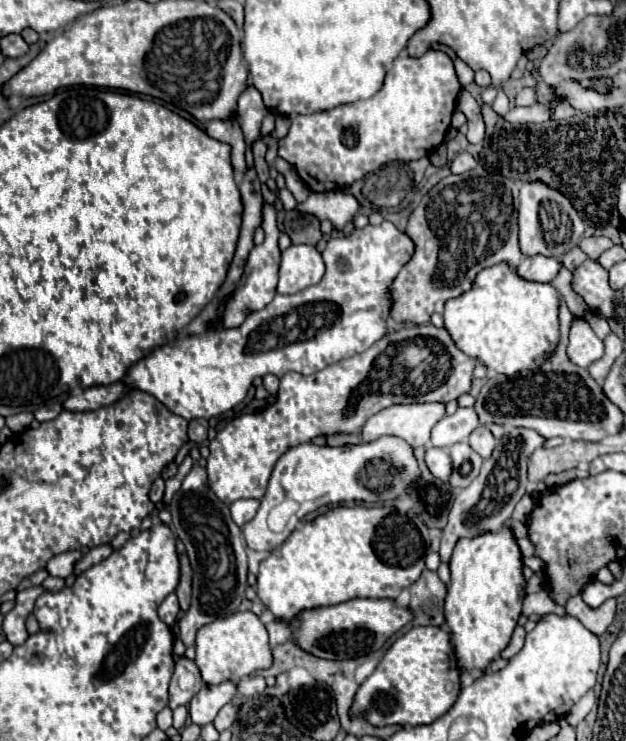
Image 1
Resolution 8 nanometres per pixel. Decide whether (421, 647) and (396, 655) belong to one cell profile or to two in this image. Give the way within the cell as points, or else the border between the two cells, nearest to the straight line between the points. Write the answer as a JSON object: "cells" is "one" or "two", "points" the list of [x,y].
{"cells":"one","points":[[408,653]]}

